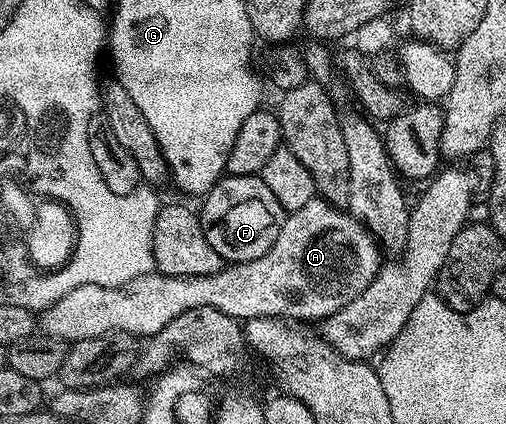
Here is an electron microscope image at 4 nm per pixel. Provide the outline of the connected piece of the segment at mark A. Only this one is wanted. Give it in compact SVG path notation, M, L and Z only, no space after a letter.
M317 196L309 200L305 208L292 210L284 217L281 232L277 232L277 240L273 240L273 248L269 248L265 256L257 256L257 260L232 262L212 274L188 278L152 272L145 276L137 276L123 286L81 284L81 288L65 292L61 300L42 311L41 330L43 326L42 333L46 337L56 338L64 344L106 334L150 336L161 332L171 320L176 320L177 316L191 308L217 308L217 312L225 312L225 316L233 316L240 320L280 317L315 324L328 318L333 312L345 308L349 300L357 300L357 296L361 296L361 292L369 288L381 265L379 254L381 255L381 247L375 241L375 237L350 212L332 206L330 202L325 202Z

